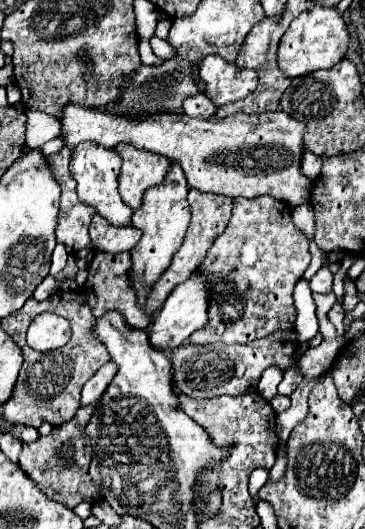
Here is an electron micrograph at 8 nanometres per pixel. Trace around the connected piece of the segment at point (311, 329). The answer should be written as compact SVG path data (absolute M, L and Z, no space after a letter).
M300 280L294 288L294 306L296 306L294 330L300 342L308 342L318 332L318 320L316 320L316 306L312 300L312 290L306 280Z

